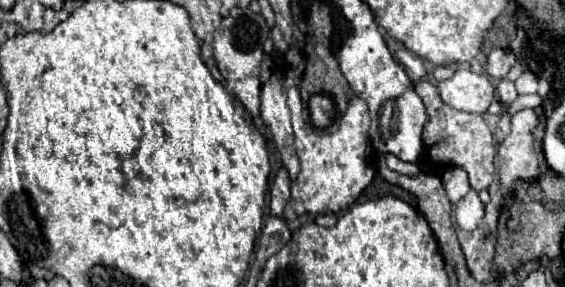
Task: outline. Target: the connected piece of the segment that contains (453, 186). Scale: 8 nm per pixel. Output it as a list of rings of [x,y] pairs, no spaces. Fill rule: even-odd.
[[[452,166],[450,170],[444,172],[442,184],[444,184],[444,190],[446,190],[450,202],[458,202],[460,198],[464,198],[470,192],[468,174],[464,168],[458,168],[458,166]]]

